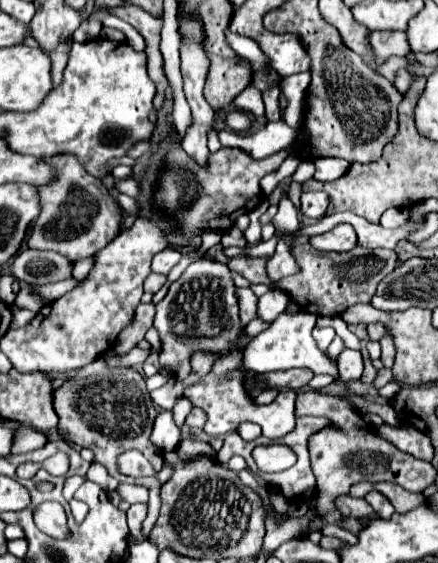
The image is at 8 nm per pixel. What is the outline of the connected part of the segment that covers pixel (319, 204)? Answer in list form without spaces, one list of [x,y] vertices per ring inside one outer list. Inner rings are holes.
[[[306,191],[306,193],[302,193],[300,213],[304,217],[320,219],[320,217],[324,217],[326,207],[328,207],[328,195],[324,191]]]

